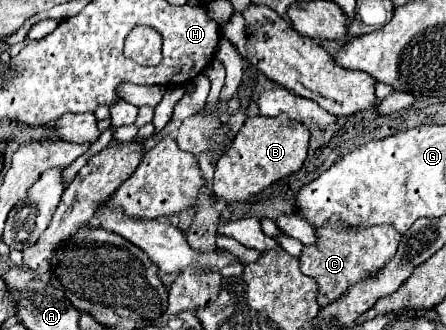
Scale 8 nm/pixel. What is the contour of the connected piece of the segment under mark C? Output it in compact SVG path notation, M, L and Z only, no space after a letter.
M329 220L323 228L315 228L317 242L313 246L303 246L299 266L305 276L311 276L317 282L317 300L319 306L327 306L341 298L349 284L355 284L371 272L379 270L385 262L389 262L397 250L401 234L391 226L371 226L371 228L351 228L341 220Z

